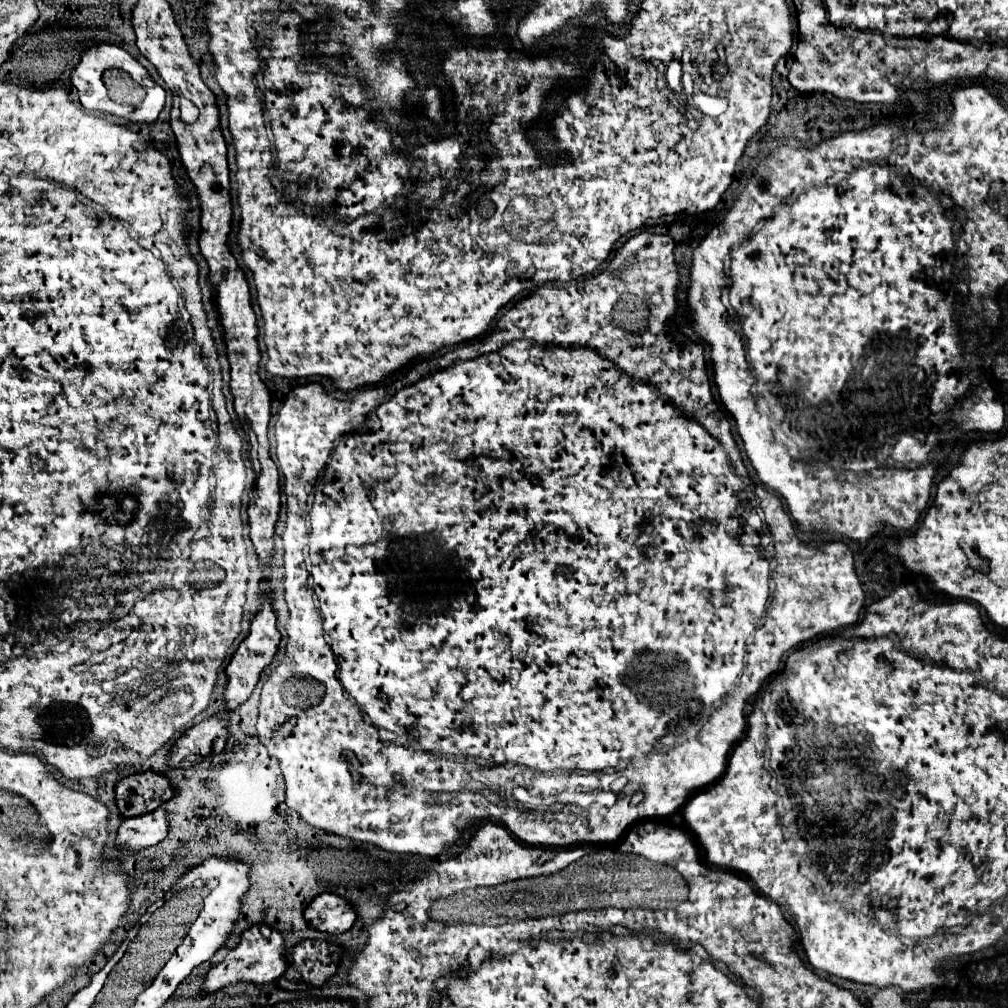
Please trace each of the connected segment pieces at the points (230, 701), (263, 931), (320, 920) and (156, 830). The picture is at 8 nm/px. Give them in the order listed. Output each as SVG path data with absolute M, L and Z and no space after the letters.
M265 602L261 606L261 612L255 616L255 620L251 622L251 630L249 636L239 644L239 648L235 650L225 674L227 674L227 686L225 686L225 702L223 708L227 712L233 712L237 706L241 706L253 692L263 668L267 668L277 652L277 646L281 642L281 634L277 630L277 620L275 620L275 610L269 602Z
M251 926L247 932L243 932L241 942L227 954L227 958L207 972L203 992L211 994L211 992L217 992L229 984L237 984L237 982L251 982L251 984L275 982L287 970L287 960L283 954L285 954L285 950L283 950L281 932L277 932L269 926Z
M337 894L315 896L315 900L311 900L311 904L303 912L303 916L307 916L307 924L309 922L313 924L309 928L315 928L315 930L327 932L327 934L347 932L355 922L353 906Z
M157 808L151 814L123 820L119 826L115 844L117 848L137 854L149 846L159 844L167 836L167 832L169 832L167 814L163 808Z

